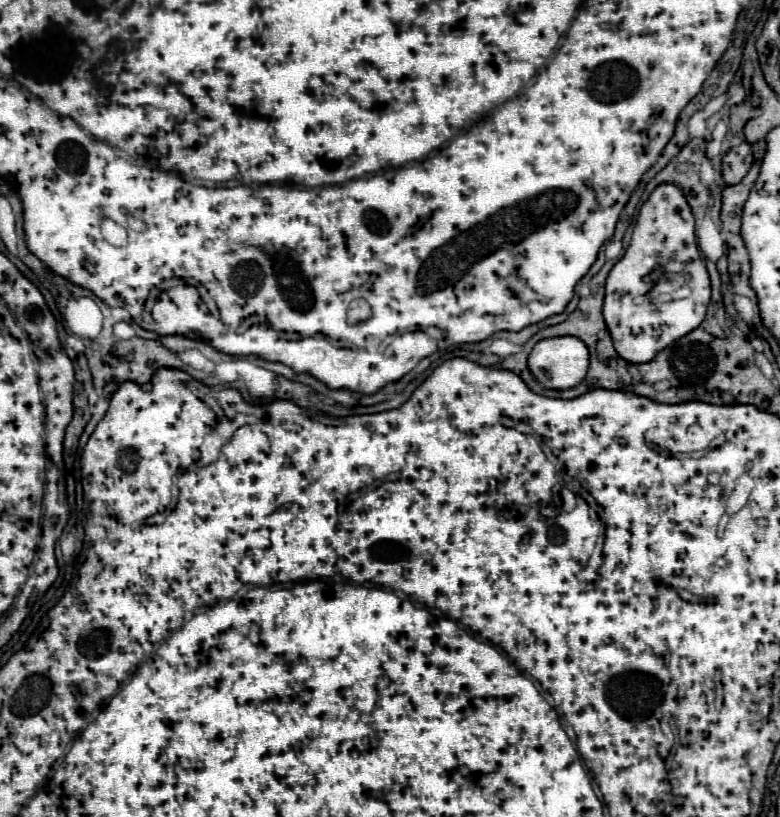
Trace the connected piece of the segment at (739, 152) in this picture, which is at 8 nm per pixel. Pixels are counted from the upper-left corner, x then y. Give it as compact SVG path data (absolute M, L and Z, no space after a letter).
M740 142L730 148L722 160L722 176L726 184L738 184L750 170L754 162L752 146L748 142Z

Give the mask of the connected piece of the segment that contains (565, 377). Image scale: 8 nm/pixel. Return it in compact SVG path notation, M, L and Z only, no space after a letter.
M560 336L540 340L528 356L528 368L542 386L566 390L584 380L588 360L588 346L580 338Z

